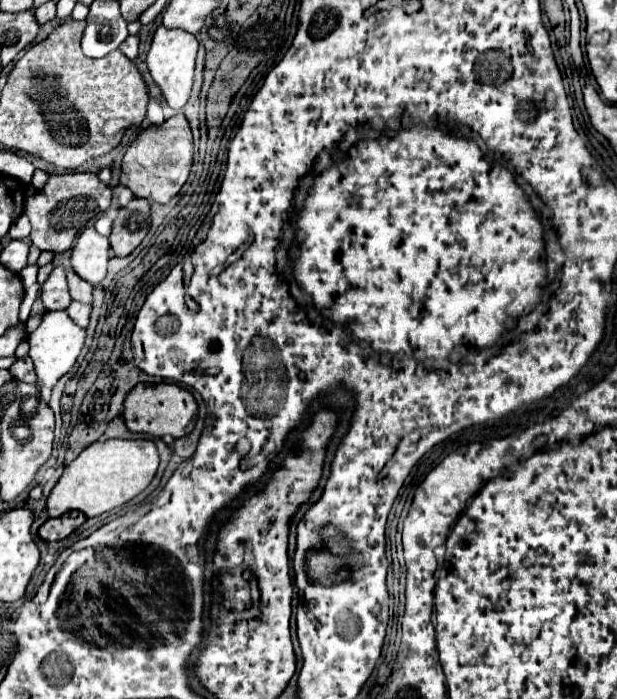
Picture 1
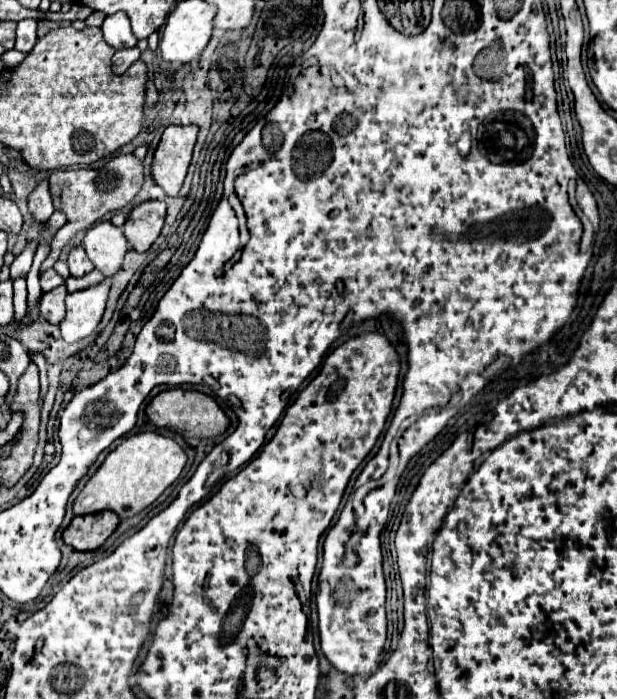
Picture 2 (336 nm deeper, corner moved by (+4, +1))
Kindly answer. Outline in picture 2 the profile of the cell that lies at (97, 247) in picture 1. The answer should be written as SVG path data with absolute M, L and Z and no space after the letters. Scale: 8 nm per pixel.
M103 220L87 230L83 238L83 248L93 266L103 276L113 276L123 264L127 240L123 236L123 228L117 228L109 220Z

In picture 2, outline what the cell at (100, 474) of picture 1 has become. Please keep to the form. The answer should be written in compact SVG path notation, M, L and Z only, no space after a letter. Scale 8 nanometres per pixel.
M141 432L127 436L115 450L111 450L97 472L87 480L73 502L73 514L95 514L103 510L115 512L121 520L139 514L153 504L161 492L173 484L187 462L181 446L157 432Z

